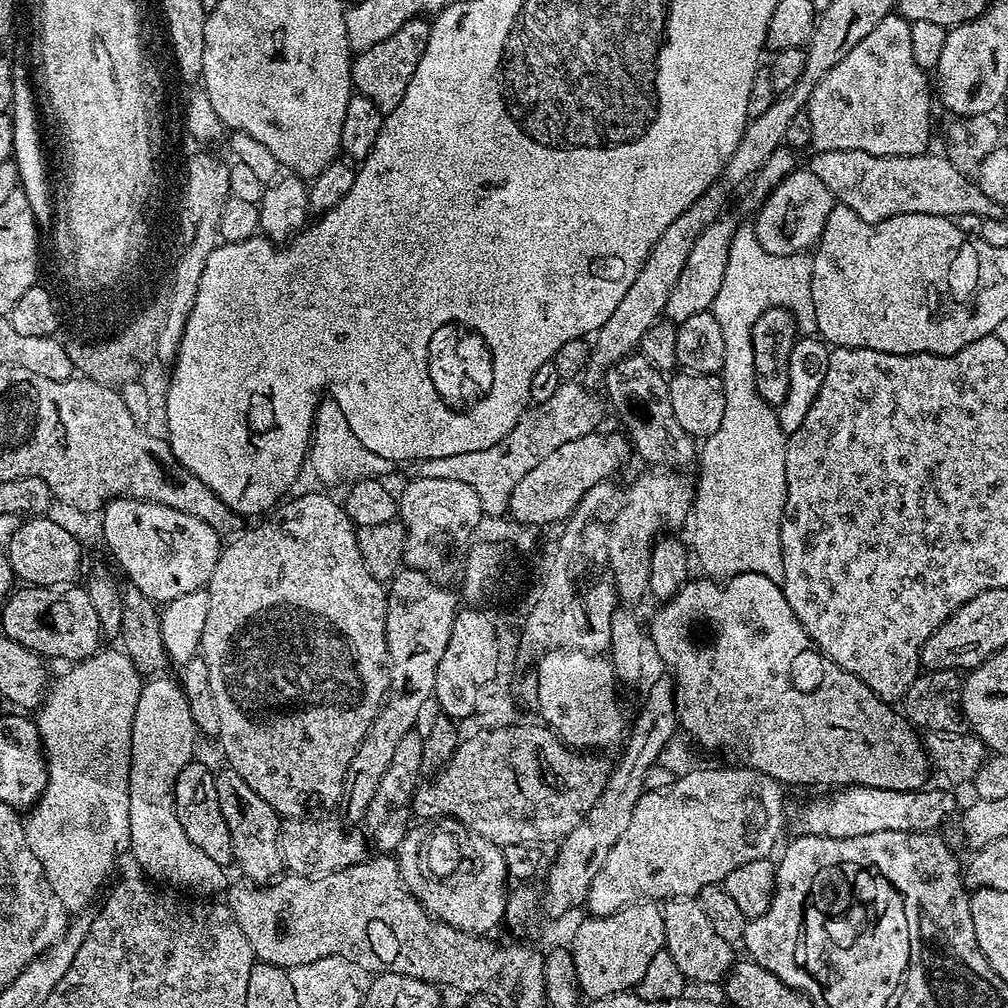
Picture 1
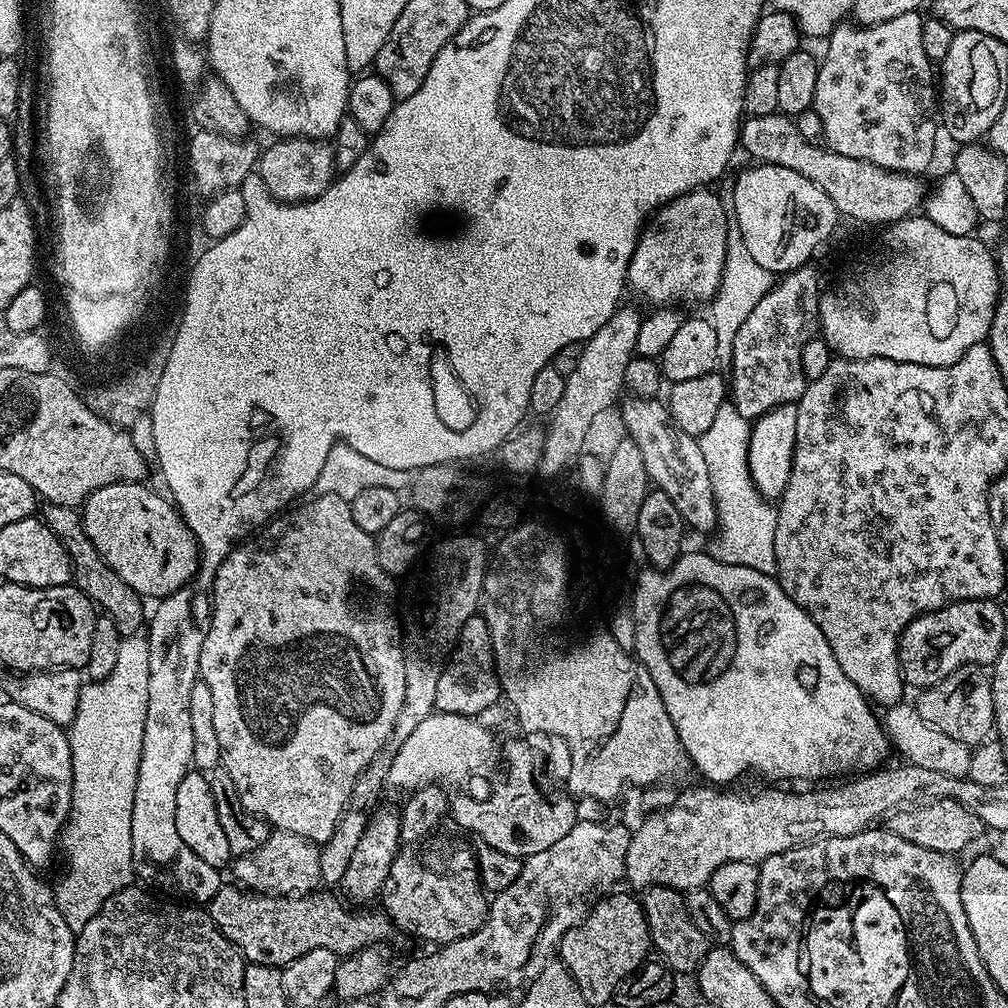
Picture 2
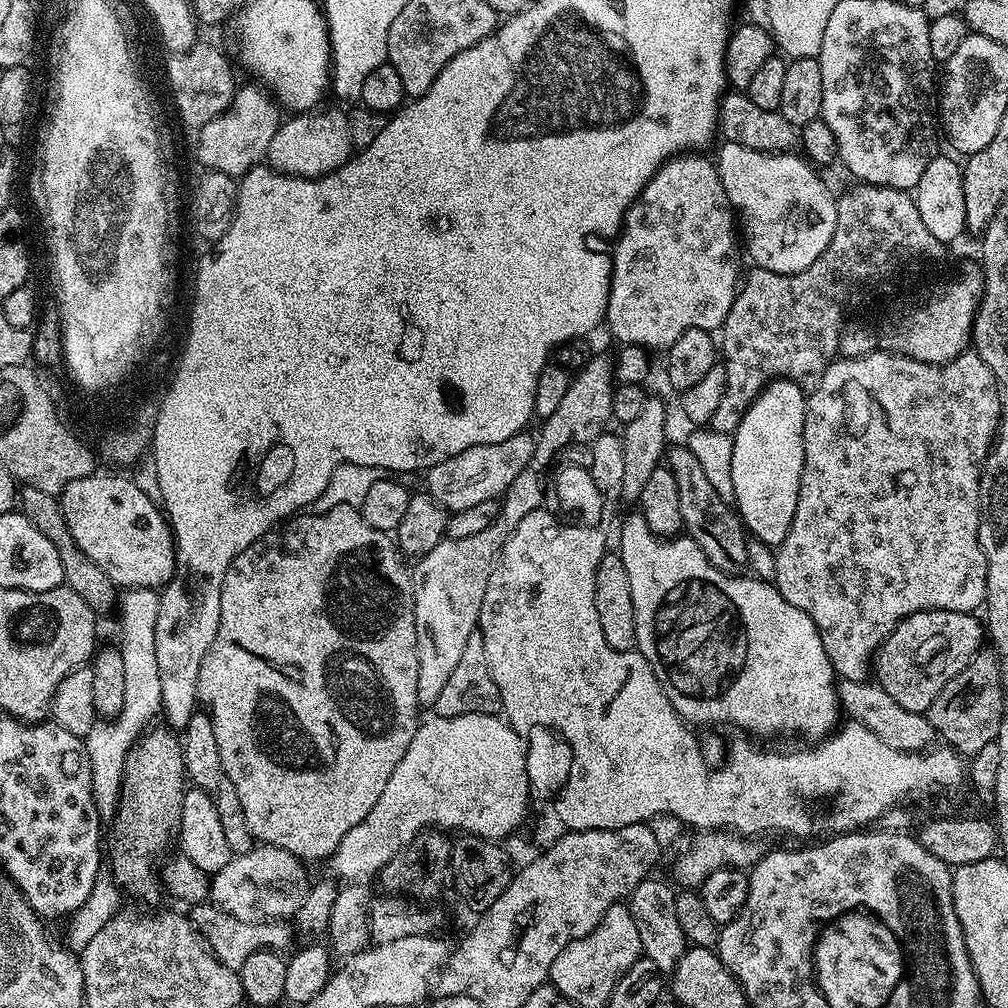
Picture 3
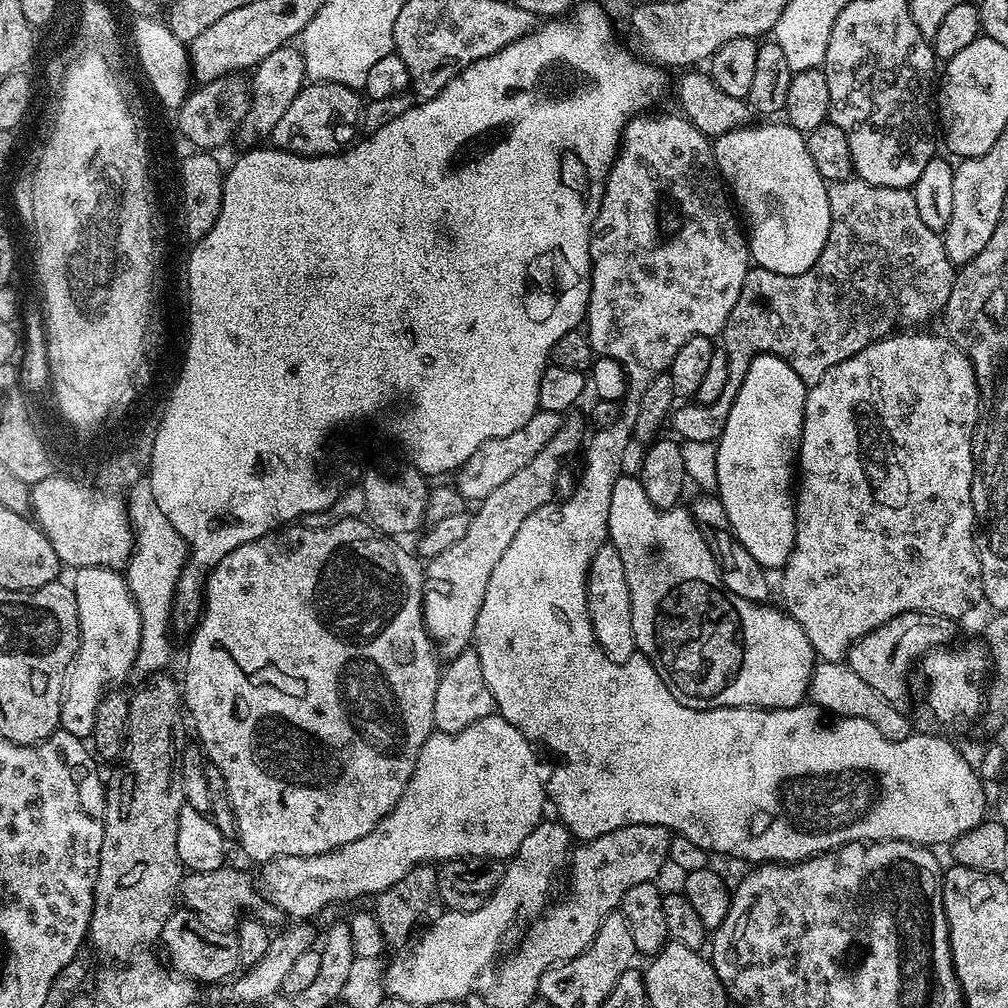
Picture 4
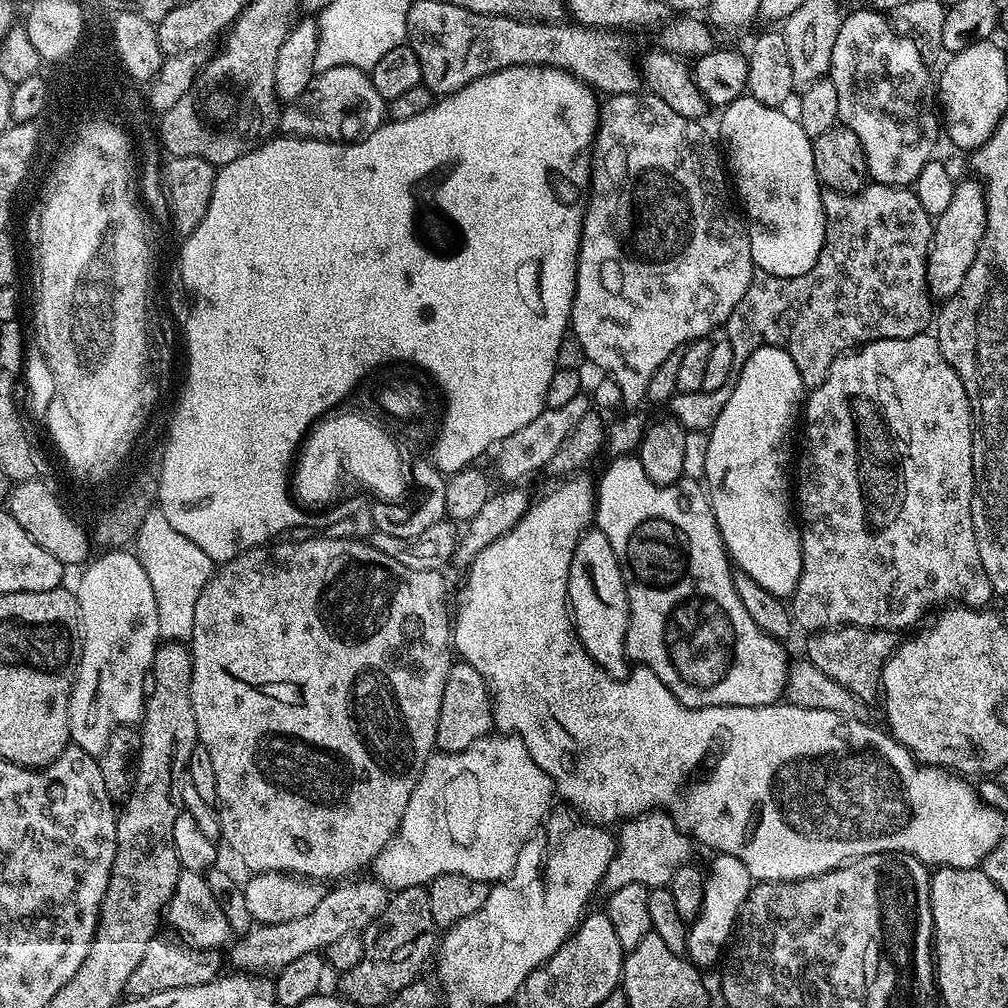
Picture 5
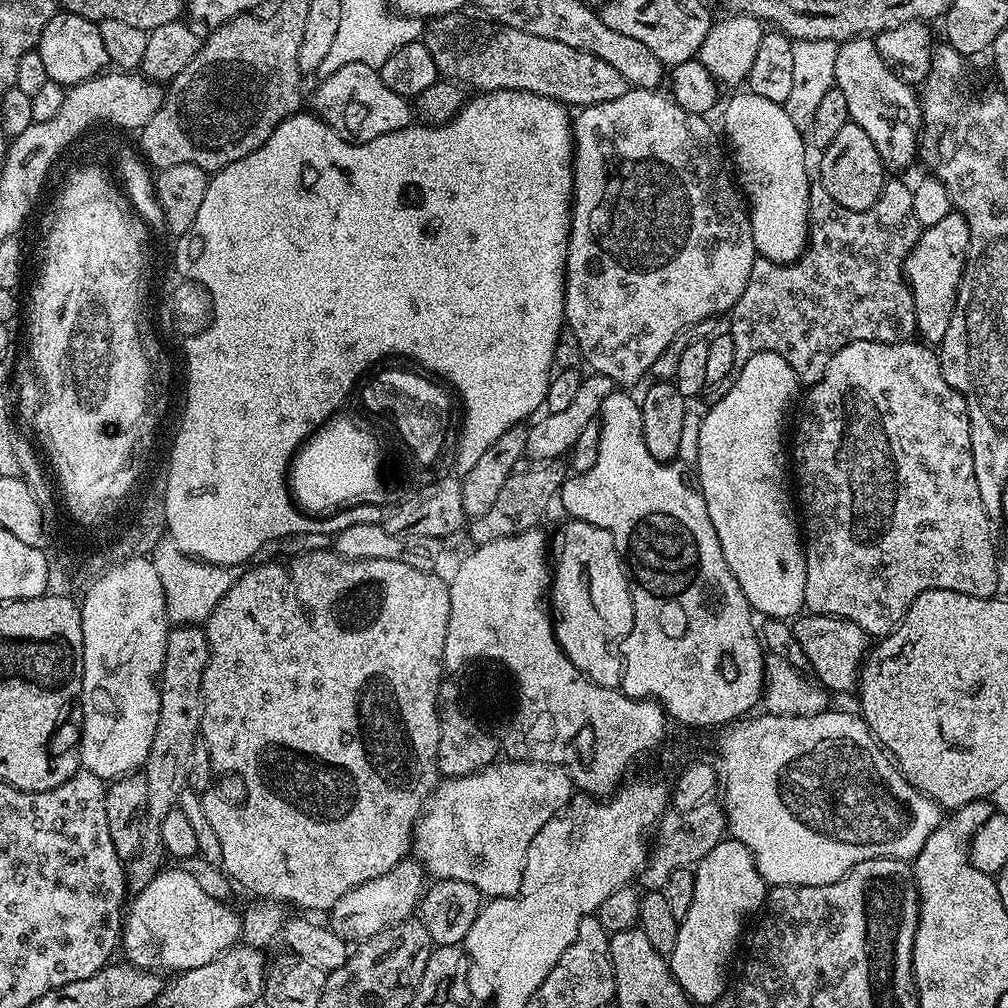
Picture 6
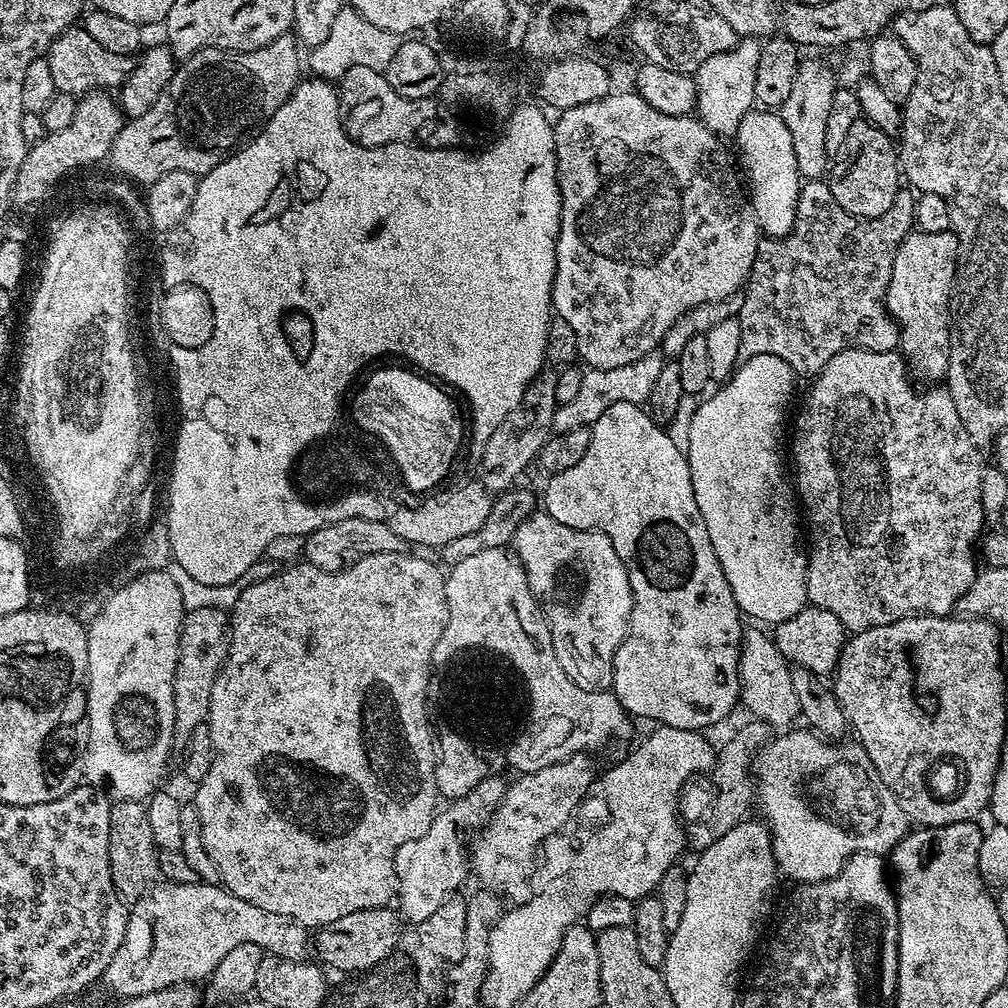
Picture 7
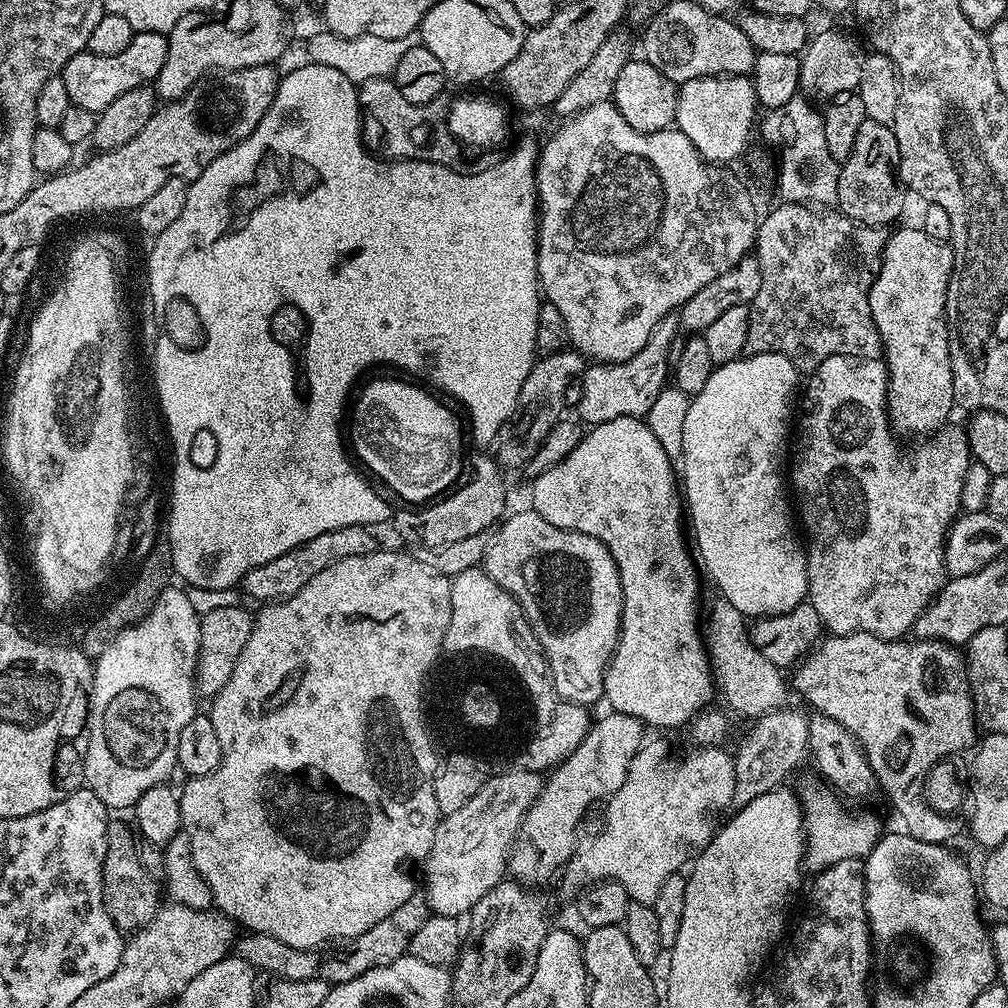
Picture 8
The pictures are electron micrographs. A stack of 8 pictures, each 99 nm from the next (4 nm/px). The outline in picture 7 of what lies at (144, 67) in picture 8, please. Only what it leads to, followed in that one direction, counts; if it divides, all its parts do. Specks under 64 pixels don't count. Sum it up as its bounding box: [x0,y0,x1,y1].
[46,26,133,98]

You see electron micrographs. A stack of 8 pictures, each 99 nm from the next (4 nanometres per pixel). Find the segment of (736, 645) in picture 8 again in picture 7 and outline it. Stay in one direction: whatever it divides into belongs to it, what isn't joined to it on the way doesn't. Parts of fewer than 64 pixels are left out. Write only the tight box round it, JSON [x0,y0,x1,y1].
[739,627,800,730]

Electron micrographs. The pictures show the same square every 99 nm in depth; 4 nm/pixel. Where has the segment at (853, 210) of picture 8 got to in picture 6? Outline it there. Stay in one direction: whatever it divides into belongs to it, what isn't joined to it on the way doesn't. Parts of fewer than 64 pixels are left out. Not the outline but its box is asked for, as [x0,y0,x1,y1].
[818,122,886,210]

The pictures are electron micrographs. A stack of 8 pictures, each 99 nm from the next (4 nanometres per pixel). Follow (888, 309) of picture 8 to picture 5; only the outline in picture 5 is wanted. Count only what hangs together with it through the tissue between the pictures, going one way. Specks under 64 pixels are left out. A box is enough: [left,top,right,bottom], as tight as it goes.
[928,179,986,301]

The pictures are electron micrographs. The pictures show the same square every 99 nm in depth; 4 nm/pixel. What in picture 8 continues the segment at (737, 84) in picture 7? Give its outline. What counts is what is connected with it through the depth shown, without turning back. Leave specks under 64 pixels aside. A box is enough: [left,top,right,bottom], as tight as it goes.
[675,76,758,165]

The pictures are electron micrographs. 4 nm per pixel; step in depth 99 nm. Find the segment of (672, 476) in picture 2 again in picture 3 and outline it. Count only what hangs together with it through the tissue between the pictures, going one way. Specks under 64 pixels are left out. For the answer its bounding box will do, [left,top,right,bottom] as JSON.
[668,446,750,574]

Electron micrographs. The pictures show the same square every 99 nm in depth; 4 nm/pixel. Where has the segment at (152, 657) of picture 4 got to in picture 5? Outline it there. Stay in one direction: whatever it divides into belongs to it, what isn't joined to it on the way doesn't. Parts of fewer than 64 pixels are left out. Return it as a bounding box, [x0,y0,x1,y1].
[134,506,214,641]

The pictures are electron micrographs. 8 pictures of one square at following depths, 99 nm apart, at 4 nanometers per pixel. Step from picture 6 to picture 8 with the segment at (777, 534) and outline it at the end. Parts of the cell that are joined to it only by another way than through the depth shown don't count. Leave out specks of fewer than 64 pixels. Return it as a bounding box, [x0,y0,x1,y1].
[682,352,808,618]

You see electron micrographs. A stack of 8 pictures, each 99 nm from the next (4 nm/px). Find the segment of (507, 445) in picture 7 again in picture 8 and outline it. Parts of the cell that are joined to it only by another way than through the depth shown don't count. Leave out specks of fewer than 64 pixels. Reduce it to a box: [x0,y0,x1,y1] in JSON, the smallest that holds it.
[494,350,585,470]

